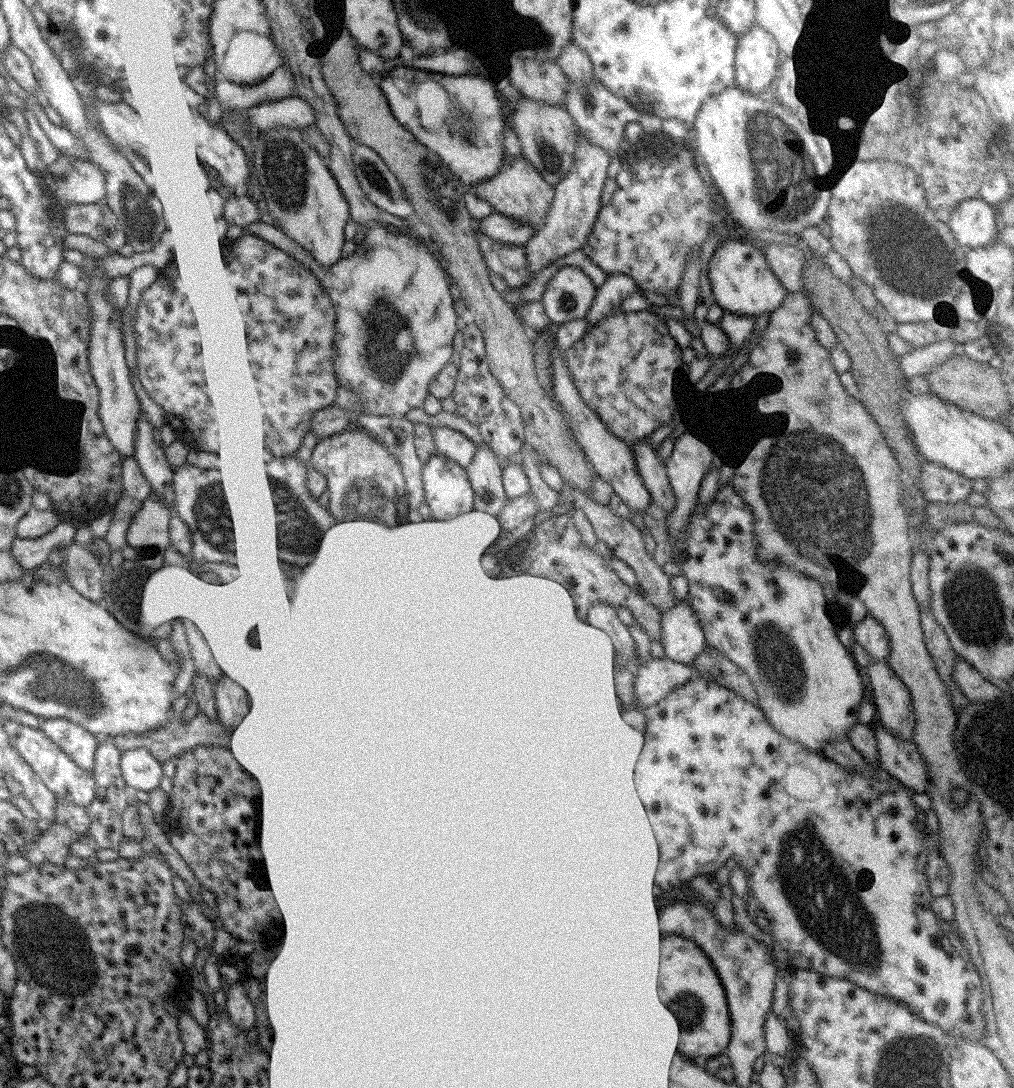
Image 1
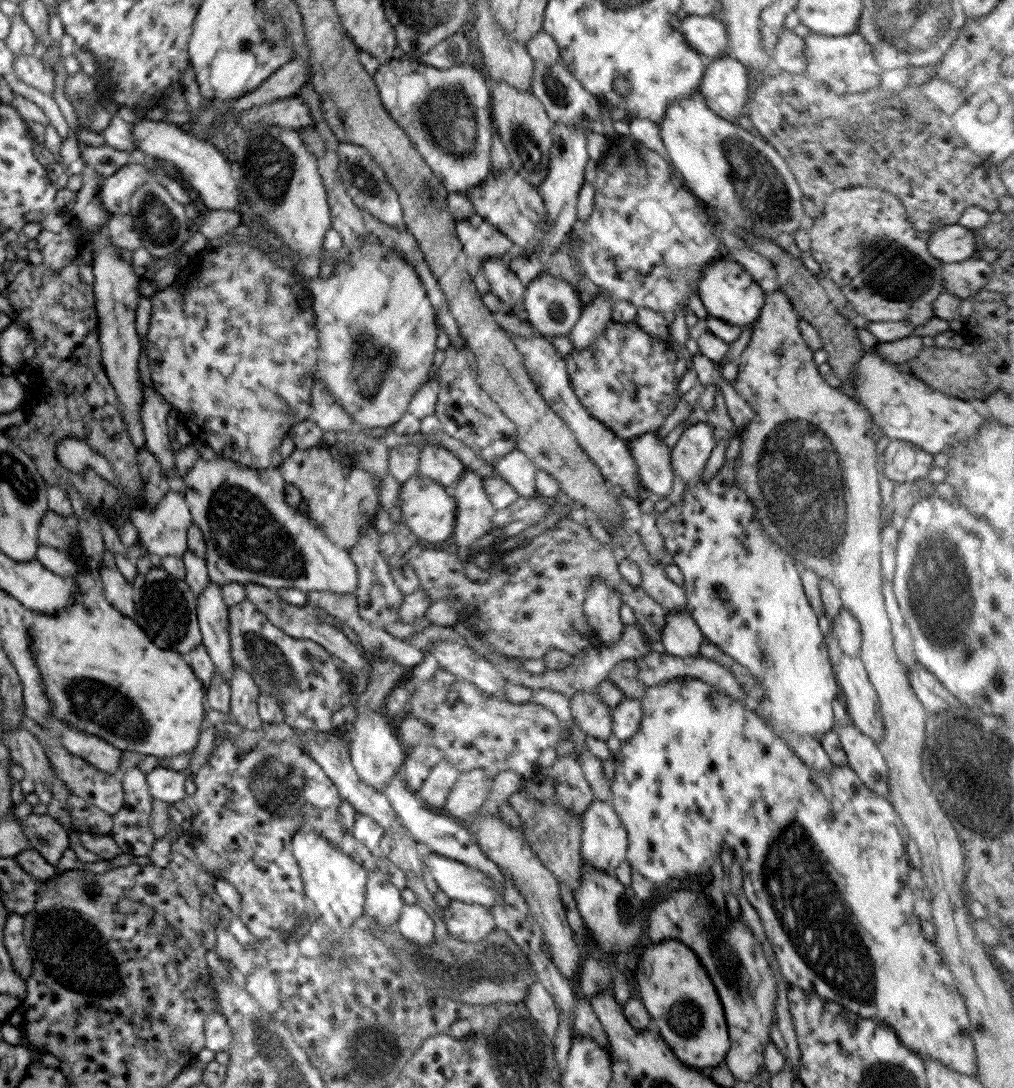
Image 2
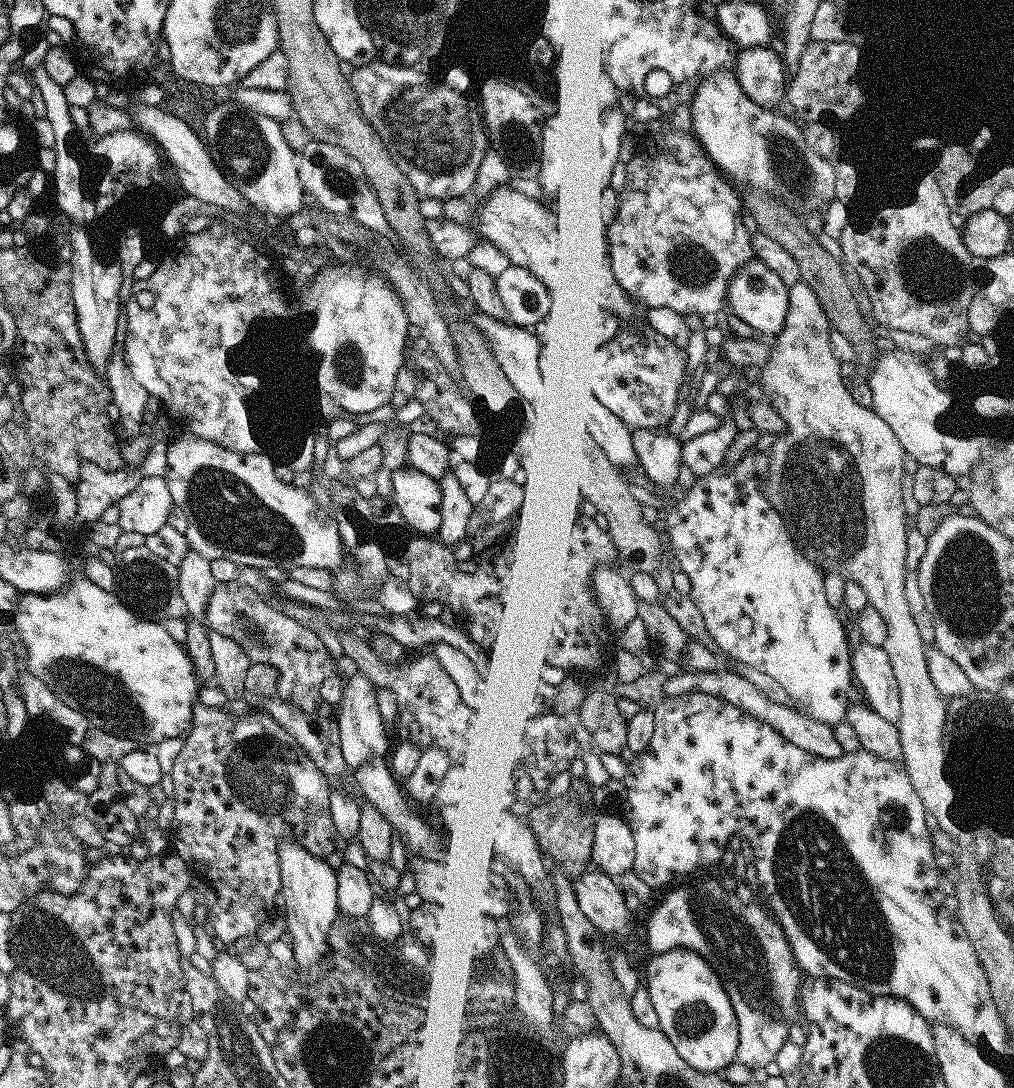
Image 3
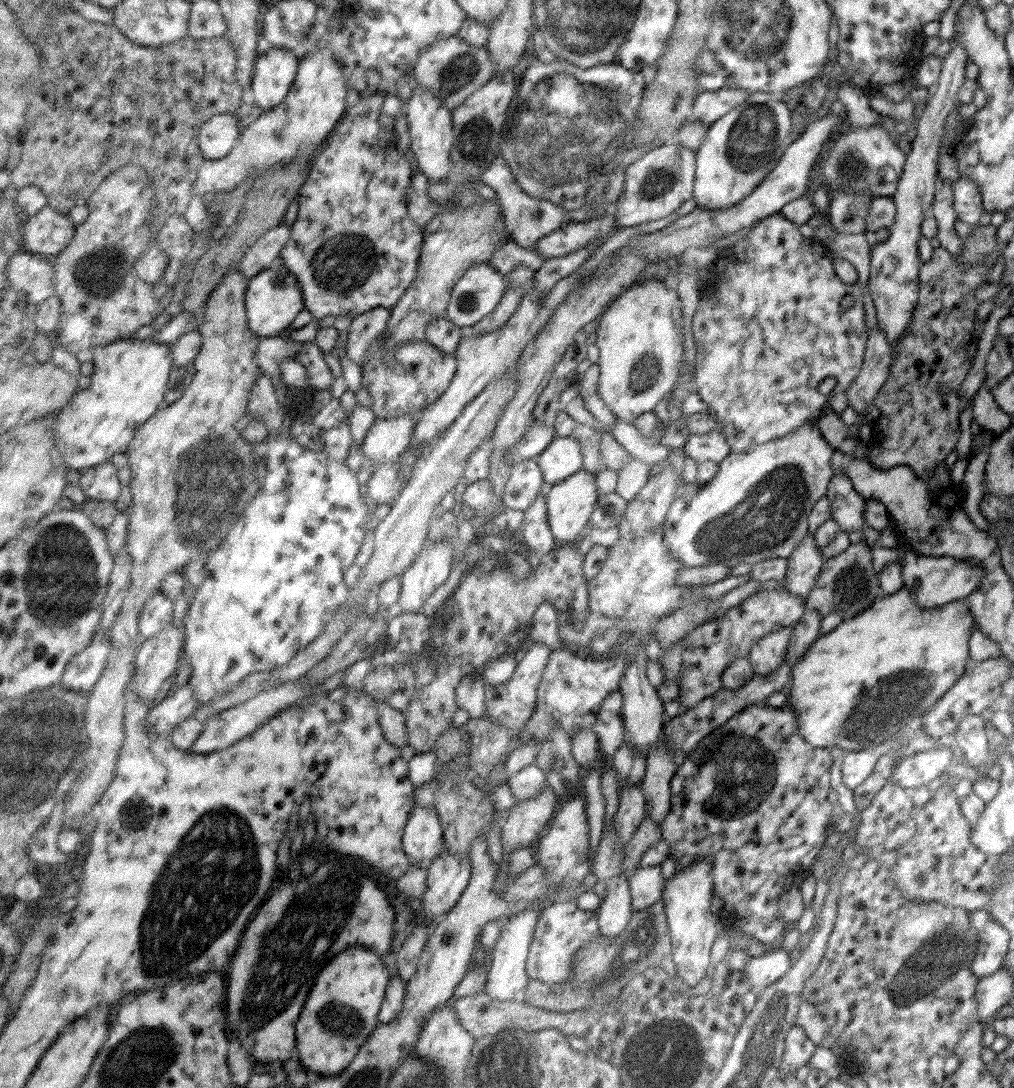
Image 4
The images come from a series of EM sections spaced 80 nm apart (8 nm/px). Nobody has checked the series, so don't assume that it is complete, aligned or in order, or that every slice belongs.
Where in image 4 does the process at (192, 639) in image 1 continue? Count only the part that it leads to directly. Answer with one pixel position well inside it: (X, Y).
(802, 567)

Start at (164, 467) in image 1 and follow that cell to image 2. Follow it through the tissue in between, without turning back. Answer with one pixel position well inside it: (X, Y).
(154, 409)

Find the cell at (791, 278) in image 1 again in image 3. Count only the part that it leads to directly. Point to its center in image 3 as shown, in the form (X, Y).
(767, 249)

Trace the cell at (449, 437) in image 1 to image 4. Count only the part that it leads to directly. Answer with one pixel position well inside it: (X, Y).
(561, 458)

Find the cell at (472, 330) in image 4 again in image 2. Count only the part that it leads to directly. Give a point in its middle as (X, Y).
(503, 282)

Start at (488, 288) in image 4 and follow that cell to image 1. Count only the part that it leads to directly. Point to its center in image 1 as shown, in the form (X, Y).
(570, 295)

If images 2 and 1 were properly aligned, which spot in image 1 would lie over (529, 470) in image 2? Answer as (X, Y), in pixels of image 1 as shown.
(534, 458)

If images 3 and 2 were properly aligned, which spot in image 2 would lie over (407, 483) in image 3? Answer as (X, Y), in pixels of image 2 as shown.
(421, 498)

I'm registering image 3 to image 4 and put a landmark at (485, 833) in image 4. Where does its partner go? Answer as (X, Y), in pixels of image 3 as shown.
(550, 836)

